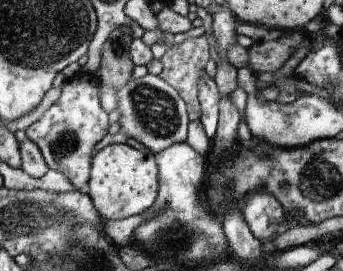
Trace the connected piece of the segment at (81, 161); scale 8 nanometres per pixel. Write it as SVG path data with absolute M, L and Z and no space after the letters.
M75 74L70 80L62 79L59 99L49 107L39 121L27 130L27 138L39 147L45 164L52 170L63 173L77 191L90 182L94 147L108 133L109 115L103 111L97 97L97 81Z

